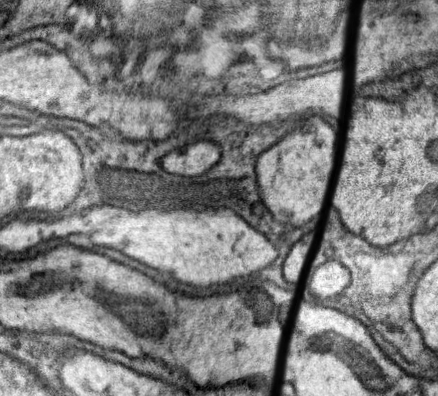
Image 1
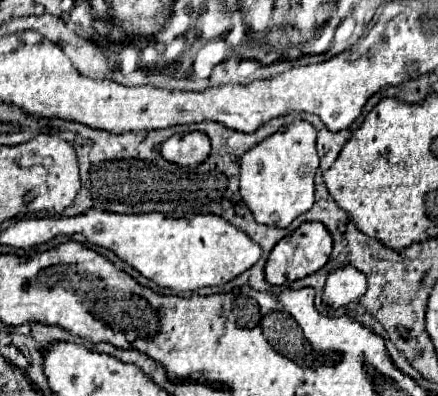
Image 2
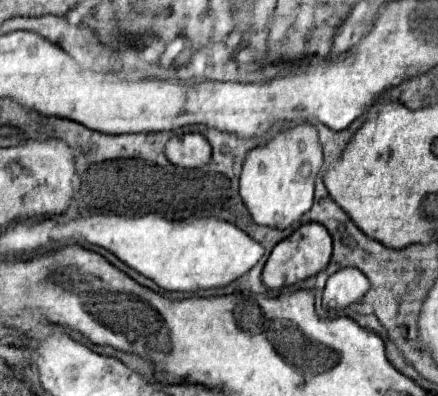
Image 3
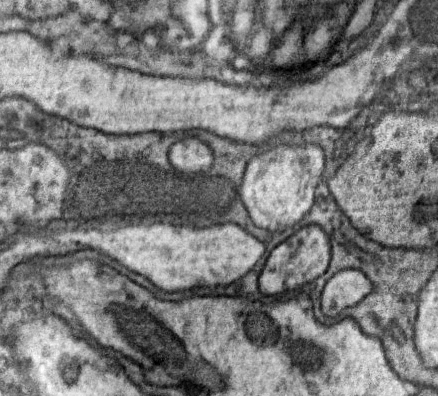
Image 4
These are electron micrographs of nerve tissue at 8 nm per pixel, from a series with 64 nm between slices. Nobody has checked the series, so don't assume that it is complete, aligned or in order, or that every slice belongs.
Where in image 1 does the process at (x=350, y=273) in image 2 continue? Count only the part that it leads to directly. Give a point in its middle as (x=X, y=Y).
(x=330, y=279)

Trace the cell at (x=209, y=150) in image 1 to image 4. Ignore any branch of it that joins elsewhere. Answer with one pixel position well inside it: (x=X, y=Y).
(x=191, y=156)

